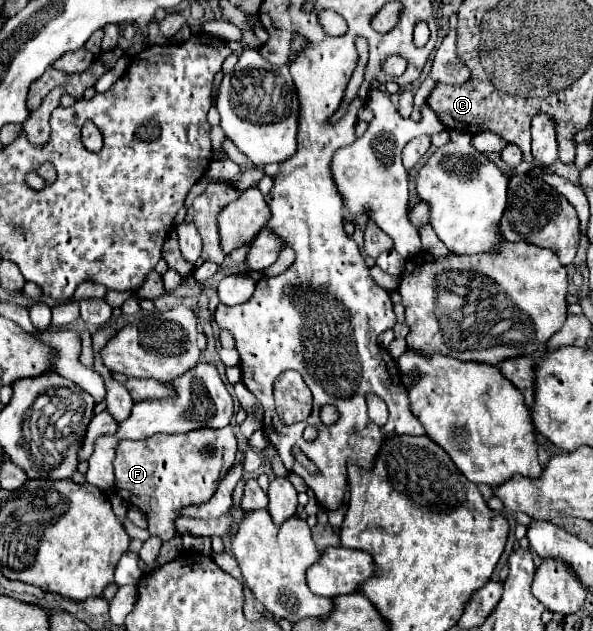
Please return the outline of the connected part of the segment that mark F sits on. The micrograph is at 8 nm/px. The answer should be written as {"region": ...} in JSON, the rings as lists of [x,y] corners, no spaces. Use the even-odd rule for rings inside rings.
{"region":[[[231,425],[225,429],[199,429],[183,435],[159,433],[143,441],[119,441],[113,461],[115,489],[121,499],[147,515],[147,531],[167,543],[175,535],[179,511],[209,501],[221,483],[221,461],[225,477],[235,465],[235,457],[237,439]]]}

